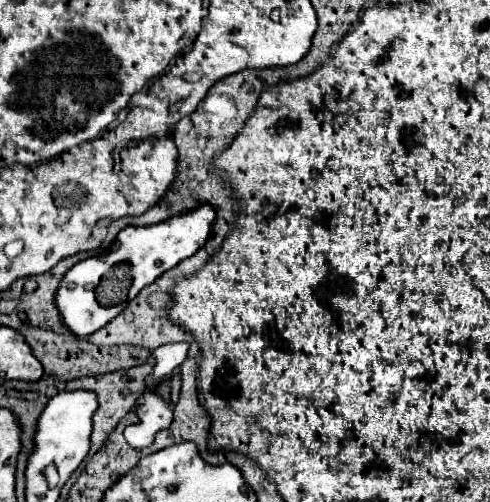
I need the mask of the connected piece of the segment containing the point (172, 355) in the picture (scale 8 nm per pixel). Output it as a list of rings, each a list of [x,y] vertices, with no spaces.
[[[169,344],[169,346],[159,346],[157,350],[153,350],[153,356],[157,360],[151,380],[149,380],[149,388],[153,388],[155,384],[159,384],[165,378],[171,378],[173,370],[177,370],[181,366],[181,362],[187,358],[187,344]]]

